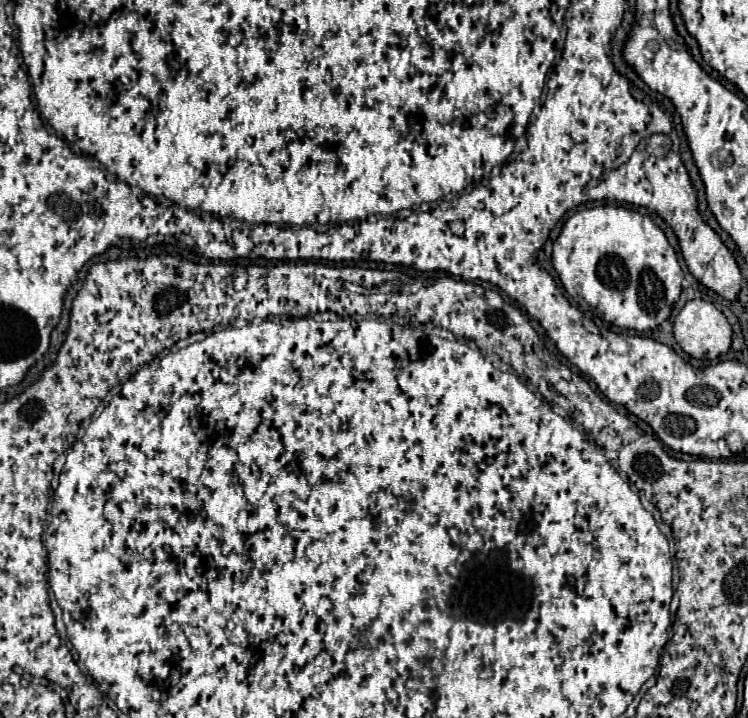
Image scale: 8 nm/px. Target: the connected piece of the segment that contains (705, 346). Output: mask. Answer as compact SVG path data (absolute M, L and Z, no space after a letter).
M692 299L688 301L682 311L676 315L676 341L682 347L684 353L688 353L694 359L718 359L722 355L728 353L730 349L730 341L732 341L732 327L726 321L726 317L722 315L722 311L718 311L712 303L702 301L702 299Z

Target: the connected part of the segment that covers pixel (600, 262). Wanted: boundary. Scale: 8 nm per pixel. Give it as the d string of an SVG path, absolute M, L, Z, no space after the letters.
M600 205L574 213L554 241L552 263L566 293L580 309L594 311L600 319L620 329L634 329L638 333L652 331L670 317L672 305L680 297L680 283L684 279L678 257L664 231L648 215L622 205Z

